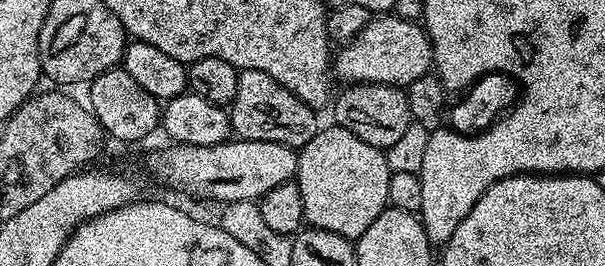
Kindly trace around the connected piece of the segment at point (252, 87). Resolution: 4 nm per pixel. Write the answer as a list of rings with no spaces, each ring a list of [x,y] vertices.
[[[241,70],[237,80],[237,96],[233,96],[229,107],[231,128],[236,139],[252,142],[265,140],[273,144],[285,144],[301,148],[319,133],[321,123],[316,107],[302,102],[289,88],[277,84],[273,76],[265,76],[260,70]]]

